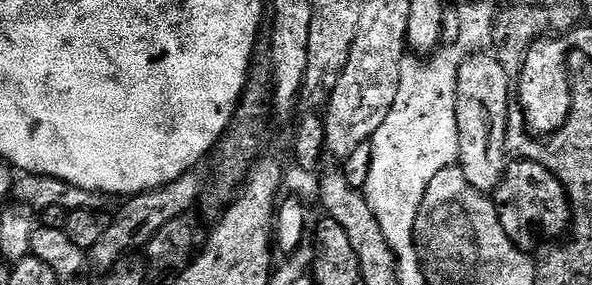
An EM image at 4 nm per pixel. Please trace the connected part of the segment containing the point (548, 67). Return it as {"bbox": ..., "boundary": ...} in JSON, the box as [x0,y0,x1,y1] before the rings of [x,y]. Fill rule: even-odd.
{"bbox":[519,36,571,138],"boundary":[[[557,36],[540,38],[529,46],[519,68],[519,104],[521,117],[530,134],[546,138],[566,123],[571,110],[569,46]]]}

